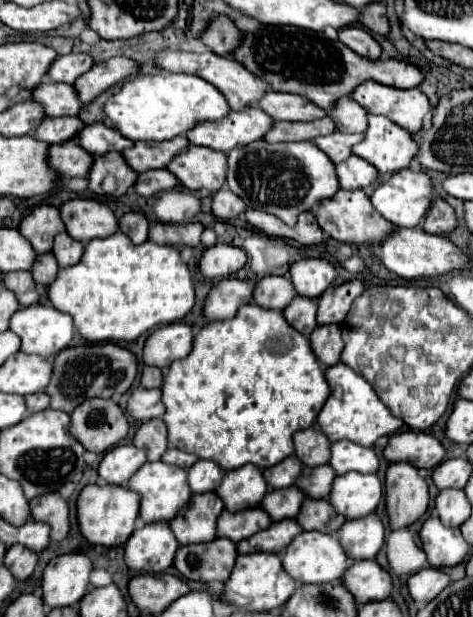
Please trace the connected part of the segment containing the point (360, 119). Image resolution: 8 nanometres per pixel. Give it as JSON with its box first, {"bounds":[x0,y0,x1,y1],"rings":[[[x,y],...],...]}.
{"bounds":[326,97,366,133],"rings":[[[342,97],[334,103],[332,109],[326,111],[326,115],[336,123],[336,129],[342,133],[362,133],[366,125],[366,111],[356,105],[350,97]]]}

